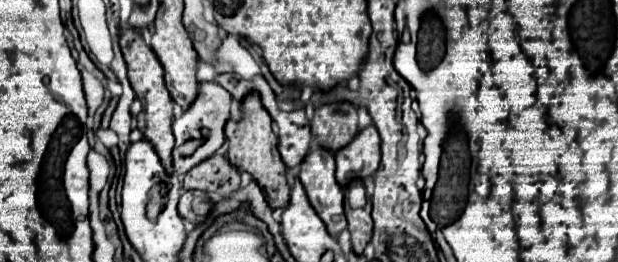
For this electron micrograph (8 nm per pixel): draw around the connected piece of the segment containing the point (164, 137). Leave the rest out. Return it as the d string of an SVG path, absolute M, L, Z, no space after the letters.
M133 27L121 29L121 37L119 37L119 45L129 69L129 81L131 87L135 91L135 95L141 99L141 113L137 115L137 127L143 133L145 139L149 139L157 151L157 155L163 161L163 167L169 171L171 169L171 151L173 151L173 131L171 131L171 121L173 121L173 99L165 87L165 79L163 79L163 67L159 63L159 59L155 57L155 51L143 41L141 33Z

